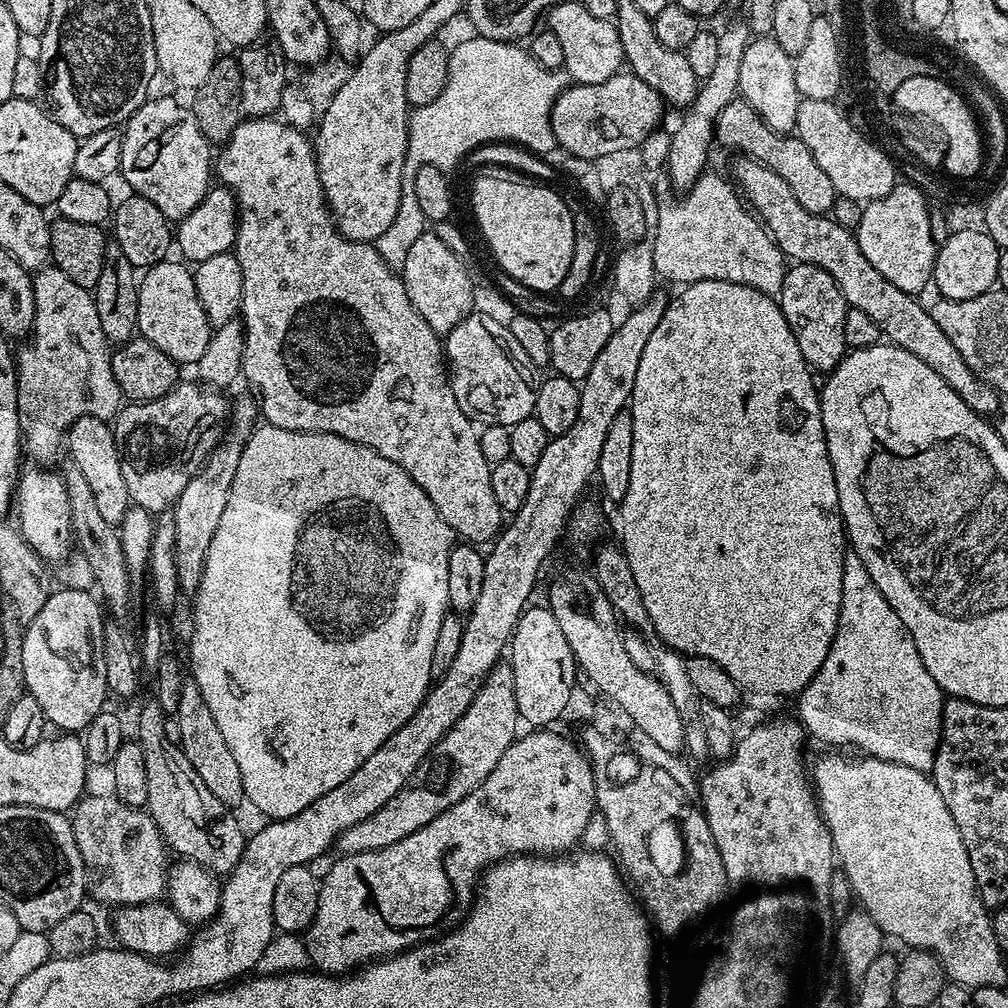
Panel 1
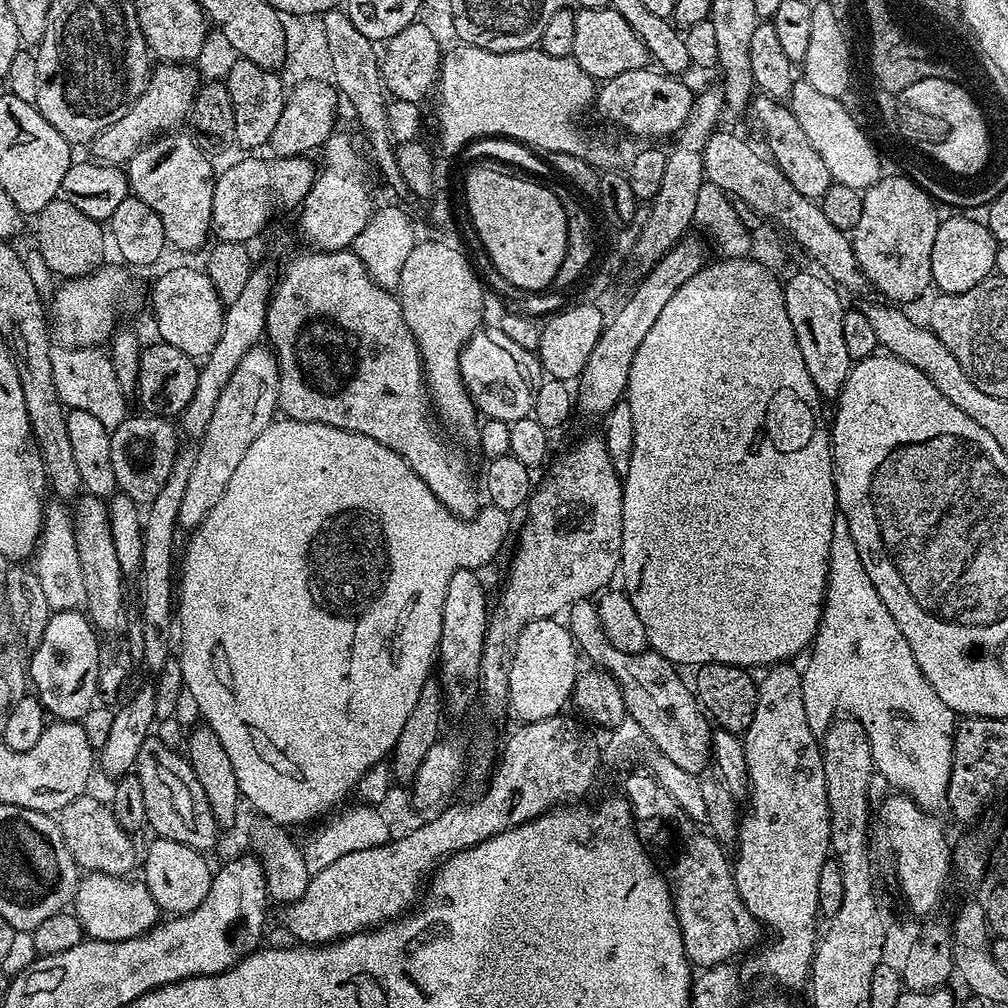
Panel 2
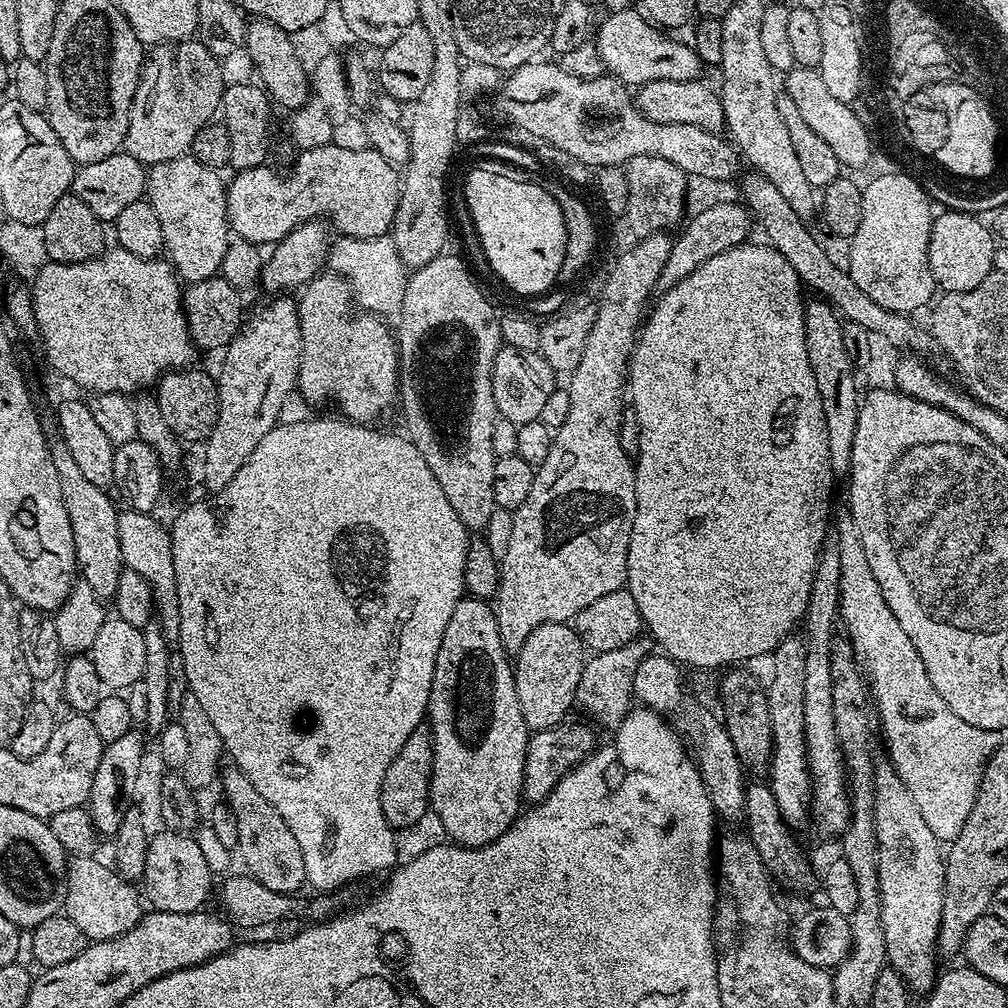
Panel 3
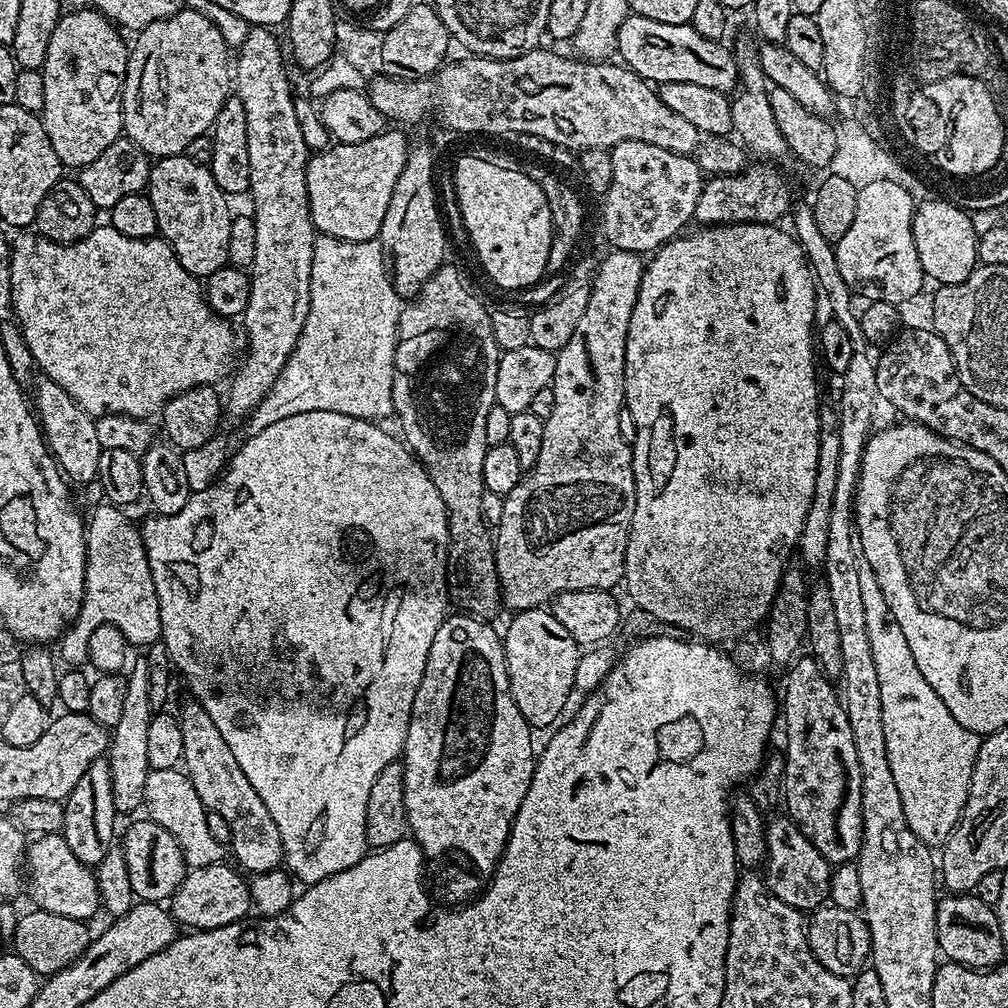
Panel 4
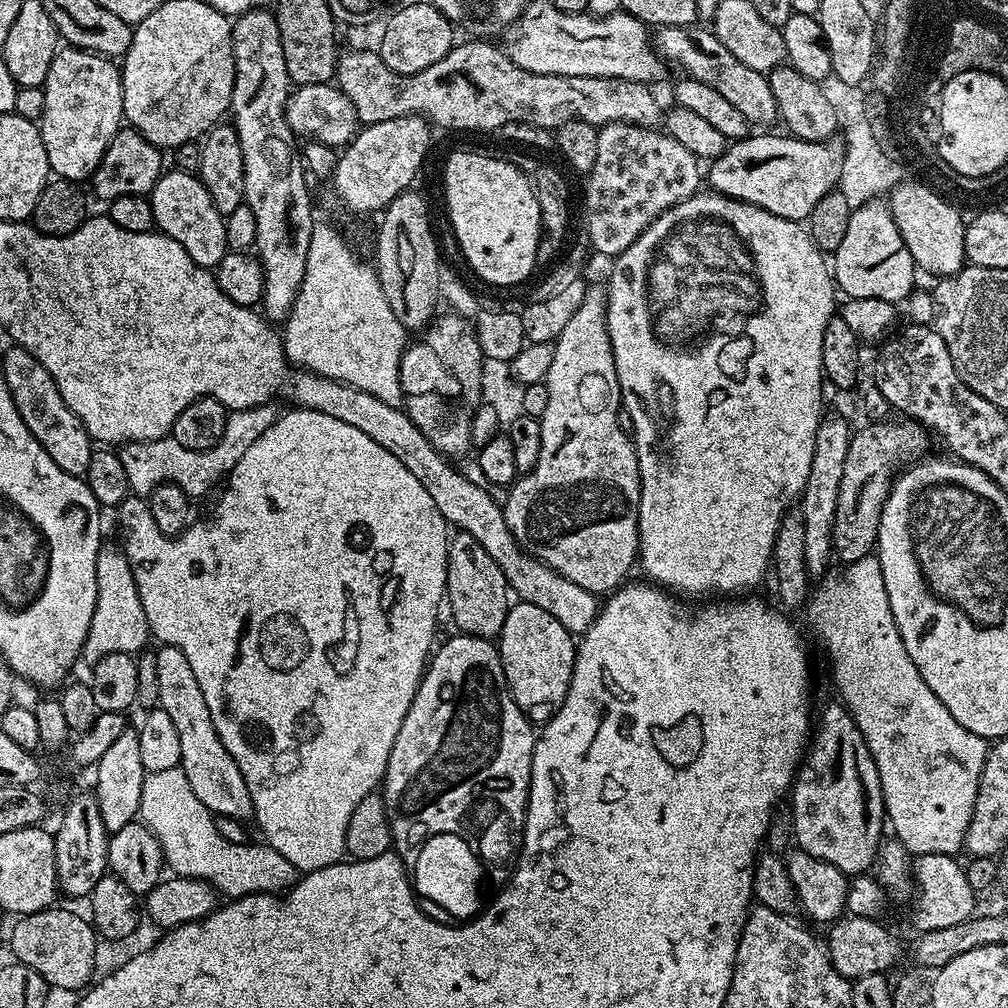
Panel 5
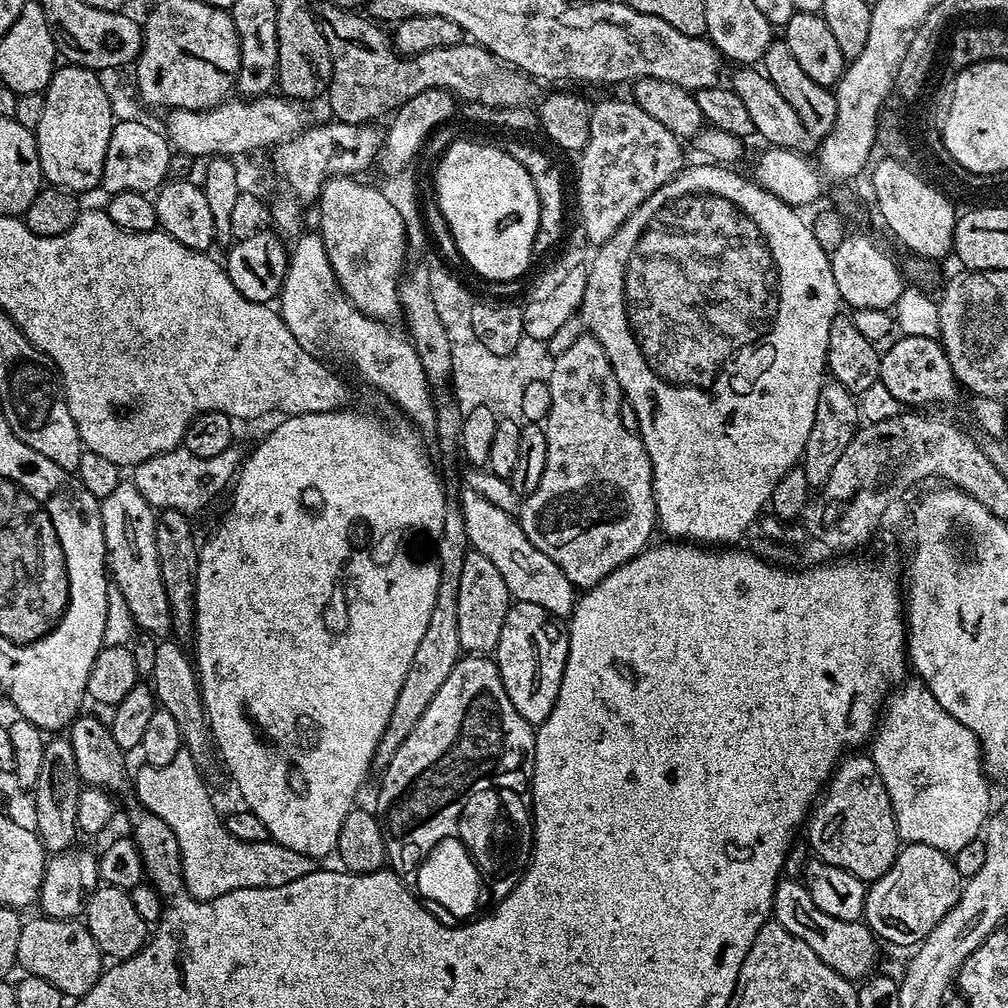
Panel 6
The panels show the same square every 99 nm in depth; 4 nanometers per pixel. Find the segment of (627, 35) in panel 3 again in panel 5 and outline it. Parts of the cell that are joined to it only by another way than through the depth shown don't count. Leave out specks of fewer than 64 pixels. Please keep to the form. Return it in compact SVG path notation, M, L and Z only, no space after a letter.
M689 26L660 28L657 33L654 36L654 47L661 57L669 65L677 64L684 71L681 73L685 77L714 86L718 94L724 95L744 115L749 125L777 123L776 103L767 75L750 70L750 66L738 62L738 58L734 58L734 54L730 54L730 50L718 42L715 32L704 26Z

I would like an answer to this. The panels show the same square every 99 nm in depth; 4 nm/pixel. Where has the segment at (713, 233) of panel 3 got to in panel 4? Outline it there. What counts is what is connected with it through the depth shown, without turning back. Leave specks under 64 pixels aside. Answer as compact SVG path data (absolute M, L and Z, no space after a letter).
M756 162L733 176L714 176L705 179L704 189L698 194L698 206L694 217L700 226L714 224L776 224L793 207L792 192L780 172L768 162Z

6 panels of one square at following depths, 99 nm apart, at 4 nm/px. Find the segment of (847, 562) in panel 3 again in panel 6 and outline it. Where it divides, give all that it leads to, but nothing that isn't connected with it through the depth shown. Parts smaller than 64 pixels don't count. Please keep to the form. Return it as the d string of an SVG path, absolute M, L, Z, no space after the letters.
M905 679L887 697L882 719L870 741L870 755L890 794L892 812L896 816L896 832L901 841L934 846L934 850L955 854L966 846L966 842L977 839L985 831L993 804L992 796L988 793L990 780L984 771L980 740L966 730L958 718L942 710L942 702L930 694L923 680Z

